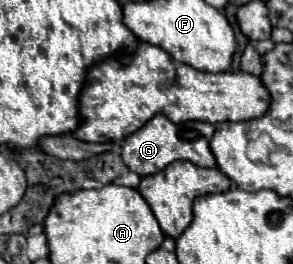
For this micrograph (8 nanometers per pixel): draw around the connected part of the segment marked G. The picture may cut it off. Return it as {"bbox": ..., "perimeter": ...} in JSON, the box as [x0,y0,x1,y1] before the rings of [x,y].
{"bbox":[121,114,217,176],"perimeter":[[[157,114],[141,130],[137,130],[135,134],[125,138],[121,156],[123,156],[123,162],[129,166],[129,170],[139,176],[157,174],[163,168],[167,168],[171,162],[177,162],[177,160],[189,160],[195,166],[203,166],[203,168],[217,168],[215,156],[209,148],[213,132],[215,132],[215,126],[209,122],[173,124],[163,114]]]}

